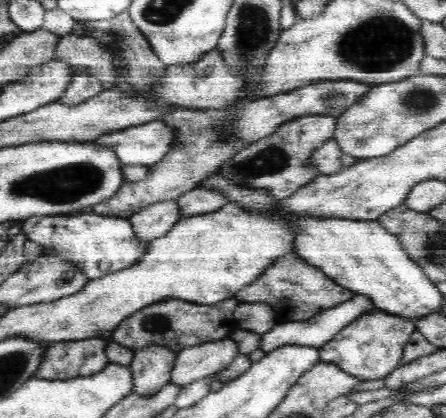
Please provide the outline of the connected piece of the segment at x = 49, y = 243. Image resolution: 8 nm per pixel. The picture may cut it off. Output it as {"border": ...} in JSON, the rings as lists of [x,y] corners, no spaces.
{"border":[[[82,213],[79,215],[42,215],[22,220],[21,232],[28,241],[42,246],[43,251],[56,251],[62,259],[72,262],[88,281],[138,264],[151,250],[151,240],[141,240],[129,219],[108,215]]]}

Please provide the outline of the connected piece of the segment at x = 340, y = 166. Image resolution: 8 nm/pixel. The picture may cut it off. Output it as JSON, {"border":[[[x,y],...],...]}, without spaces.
{"border":[[[330,138],[322,148],[314,152],[312,165],[318,169],[319,176],[339,173],[352,165],[358,164],[360,158],[342,152],[340,145],[334,138]]]}

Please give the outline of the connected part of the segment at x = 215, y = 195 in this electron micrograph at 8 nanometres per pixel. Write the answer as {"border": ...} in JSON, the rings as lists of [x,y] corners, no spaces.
{"border":[[[198,185],[178,198],[181,218],[211,213],[227,203],[224,191]]]}

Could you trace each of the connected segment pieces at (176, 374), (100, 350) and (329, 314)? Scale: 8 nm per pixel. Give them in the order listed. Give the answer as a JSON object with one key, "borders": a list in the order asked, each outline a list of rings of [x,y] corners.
{"borders":[[[[228,337],[220,341],[210,341],[177,353],[171,372],[173,385],[183,389],[192,382],[216,377],[239,355],[238,344]]],[[[92,337],[79,341],[60,341],[50,343],[50,348],[46,350],[44,362],[35,370],[33,378],[74,380],[76,378],[88,378],[102,372],[110,362],[106,357],[104,348],[108,339]]],[[[356,293],[352,299],[352,301],[348,301],[344,305],[336,306],[334,309],[327,309],[324,310],[323,313],[316,314],[316,317],[312,318],[311,321],[278,322],[277,326],[274,326],[272,330],[268,330],[268,332],[261,335],[261,343],[258,348],[262,349],[266,353],[274,350],[274,348],[287,344],[321,348],[321,346],[330,342],[332,338],[340,332],[340,330],[346,328],[346,326],[349,326],[352,322],[355,322],[356,319],[367,314],[367,312],[371,312],[376,309],[373,303],[370,302],[366,296],[361,296]]]]}

